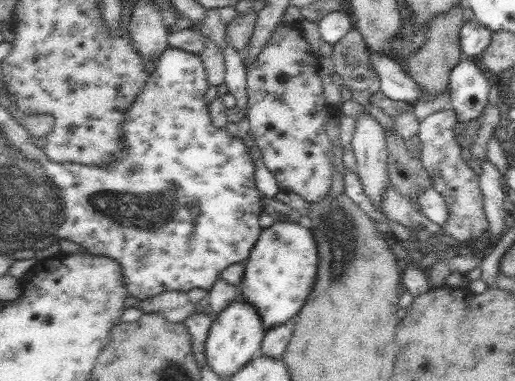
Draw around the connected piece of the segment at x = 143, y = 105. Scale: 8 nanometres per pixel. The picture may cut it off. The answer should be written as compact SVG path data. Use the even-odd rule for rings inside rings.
M168 47L157 59L154 71L146 80L143 90L134 100L132 107L126 112L125 122L121 125L125 149L120 156L117 155L117 159L113 159L113 162L109 163L107 167L82 165L74 162L58 163L50 161L48 158L41 163L46 175L58 185L62 193L65 222L57 230L56 236L59 239L69 239L82 245L91 254L115 259L122 266L123 280L131 302L148 299L171 289L187 292L190 291L190 288L201 287L209 292L223 269L248 259L252 248L262 233L263 227L259 217L264 213L265 196L256 188L254 182L256 167L252 162L251 153L248 145L240 139L240 136L231 135L230 131L219 129L211 122L211 115L206 104L208 87L210 87L210 82L207 81L206 67L202 65L200 56L177 47Z

